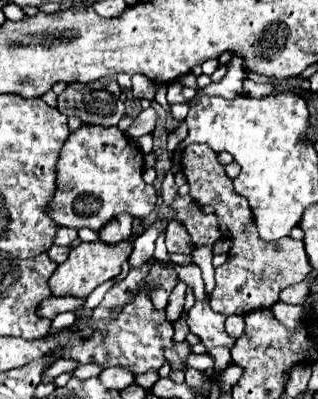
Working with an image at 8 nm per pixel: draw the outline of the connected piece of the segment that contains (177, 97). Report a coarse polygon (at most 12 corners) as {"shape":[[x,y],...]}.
{"shape":[[182,84],[168,85],[167,100],[170,104],[187,101],[182,94]]}

